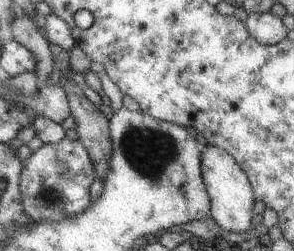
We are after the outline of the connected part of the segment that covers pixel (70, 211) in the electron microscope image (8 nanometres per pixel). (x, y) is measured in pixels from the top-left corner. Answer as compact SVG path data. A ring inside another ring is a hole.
M62 137L56 143L43 144L30 153L20 172L18 187L22 197L22 207L34 222L60 221L62 217L72 217L82 213L92 203L88 189L95 172L82 143Z

